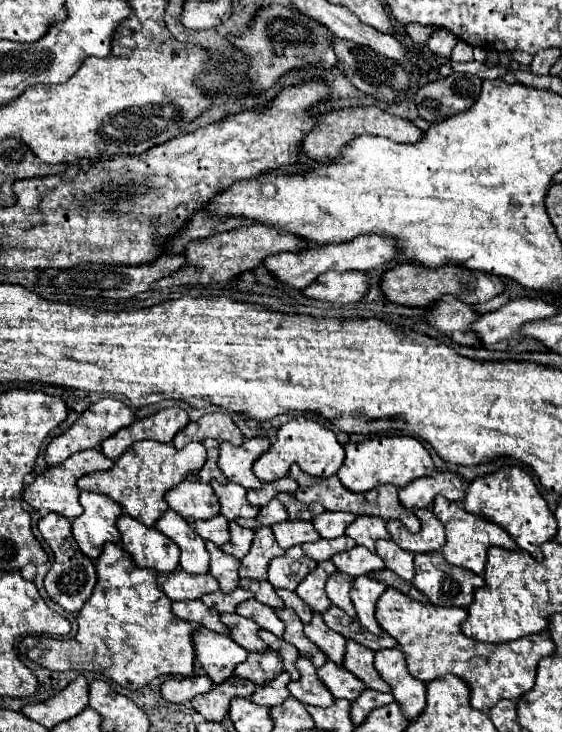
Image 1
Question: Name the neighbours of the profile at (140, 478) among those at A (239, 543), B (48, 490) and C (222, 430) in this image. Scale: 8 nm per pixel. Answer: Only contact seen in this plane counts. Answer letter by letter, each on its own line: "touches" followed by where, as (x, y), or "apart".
A: apart
B: touches (91, 472)
C: touches (185, 445)

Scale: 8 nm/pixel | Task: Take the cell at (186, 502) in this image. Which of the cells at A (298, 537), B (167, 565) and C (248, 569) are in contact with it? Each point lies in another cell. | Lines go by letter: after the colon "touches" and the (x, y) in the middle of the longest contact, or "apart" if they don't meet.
A: apart
B: apart
C: apart

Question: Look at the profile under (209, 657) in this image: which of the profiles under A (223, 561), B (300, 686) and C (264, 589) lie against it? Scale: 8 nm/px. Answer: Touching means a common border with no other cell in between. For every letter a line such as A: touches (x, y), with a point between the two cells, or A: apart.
A: apart
B: apart
C: apart

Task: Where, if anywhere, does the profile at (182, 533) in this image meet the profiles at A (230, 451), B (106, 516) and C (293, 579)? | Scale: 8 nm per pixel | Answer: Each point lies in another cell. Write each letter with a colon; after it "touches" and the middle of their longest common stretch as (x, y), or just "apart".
A: apart
B: apart
C: apart

